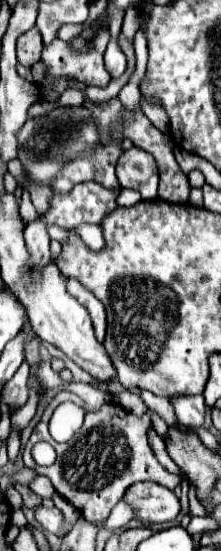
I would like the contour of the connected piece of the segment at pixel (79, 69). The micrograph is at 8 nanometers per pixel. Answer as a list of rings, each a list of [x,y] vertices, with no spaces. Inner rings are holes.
[[[109,28],[83,29],[81,35],[91,39],[89,53],[77,53],[69,49],[67,42],[61,39],[55,39],[53,43],[43,47],[41,63],[47,71],[45,77],[49,81],[61,77],[74,77],[87,85],[107,87],[111,77],[104,66],[104,52],[110,39]]]

